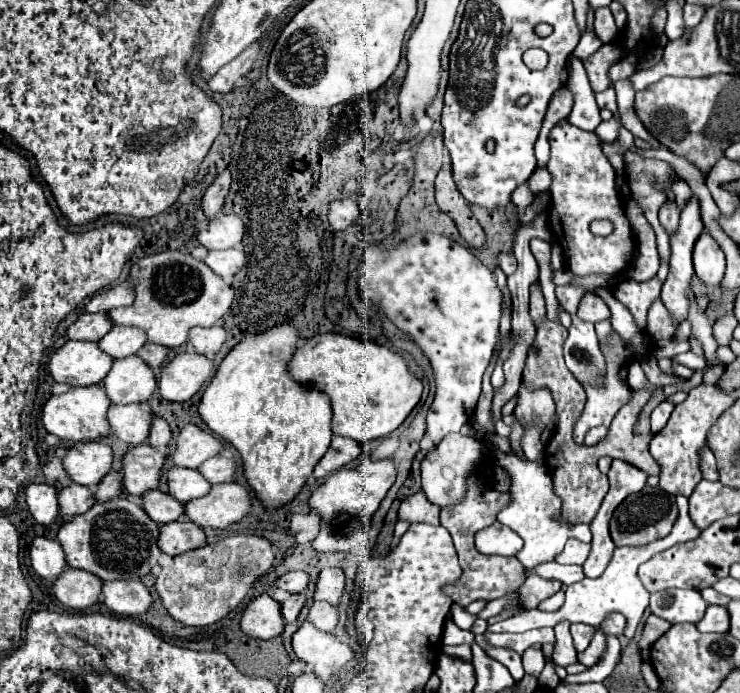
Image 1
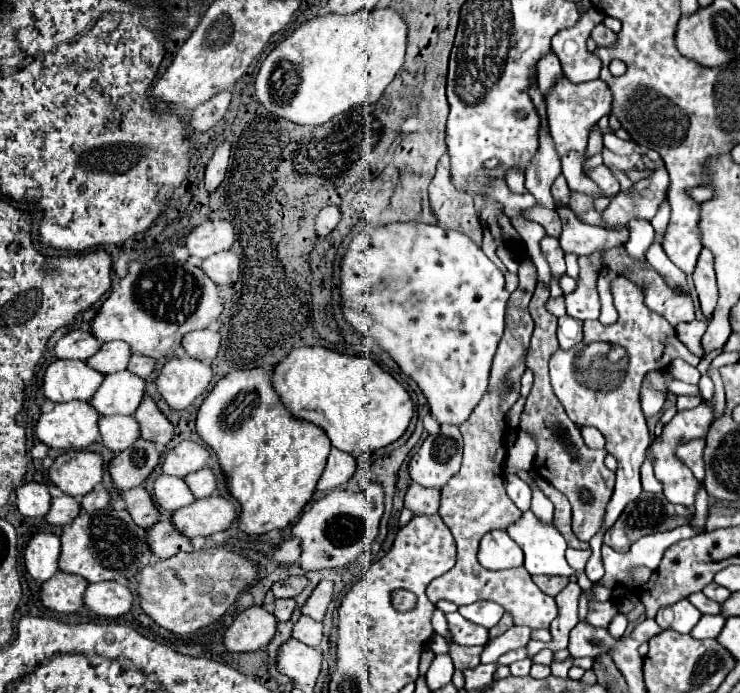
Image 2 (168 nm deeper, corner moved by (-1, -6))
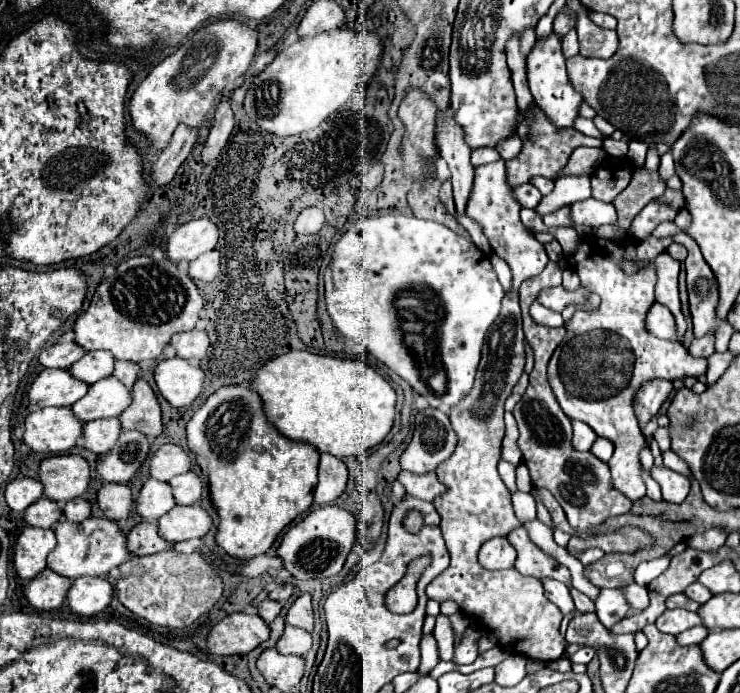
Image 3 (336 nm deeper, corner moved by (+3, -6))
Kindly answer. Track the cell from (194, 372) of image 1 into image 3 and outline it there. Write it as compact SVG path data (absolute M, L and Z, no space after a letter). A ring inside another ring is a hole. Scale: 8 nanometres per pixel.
M167 358L157 362L155 382L171 406L189 406L203 388L203 370L183 358Z

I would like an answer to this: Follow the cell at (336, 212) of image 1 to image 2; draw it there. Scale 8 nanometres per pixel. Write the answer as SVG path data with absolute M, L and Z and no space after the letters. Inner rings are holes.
M327 206L327 208L323 208L321 212L319 212L319 216L317 216L317 222L315 222L315 230L317 230L317 234L323 238L323 236L327 236L327 234L331 234L335 228L337 228L337 224L341 222L341 208L339 206Z

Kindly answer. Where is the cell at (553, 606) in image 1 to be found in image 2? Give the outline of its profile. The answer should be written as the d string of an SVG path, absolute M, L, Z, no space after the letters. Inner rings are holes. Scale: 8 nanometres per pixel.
M569 582L569 586L555 598L555 602L557 602L557 606L559 606L559 614L557 614L557 618L551 622L553 642L543 643L541 641L530 640L527 644L528 657L530 659L543 648L551 648L551 650L567 648L569 632L571 632L571 628L579 622L579 618L577 618L579 590L581 590L581 588L579 588L575 582Z

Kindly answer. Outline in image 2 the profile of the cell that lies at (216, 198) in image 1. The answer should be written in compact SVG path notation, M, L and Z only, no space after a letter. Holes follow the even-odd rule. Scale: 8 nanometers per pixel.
M223 142L213 158L209 160L207 164L207 170L205 170L205 188L209 194L213 194L217 190L217 186L223 182L225 178L225 172L227 172L227 160L229 160L229 142Z

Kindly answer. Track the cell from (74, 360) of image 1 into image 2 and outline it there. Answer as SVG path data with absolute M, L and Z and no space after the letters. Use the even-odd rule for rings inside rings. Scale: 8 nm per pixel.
M55 360L45 372L43 394L53 402L91 400L103 378L85 360Z

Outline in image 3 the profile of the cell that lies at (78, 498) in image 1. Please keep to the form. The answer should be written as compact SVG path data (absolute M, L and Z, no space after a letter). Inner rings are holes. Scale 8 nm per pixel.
M39 498L33 502L33 506L29 506L25 512L23 512L23 520L29 524L29 526L37 526L37 528L51 528L59 516L61 516L61 508L57 502L51 502L49 498Z

